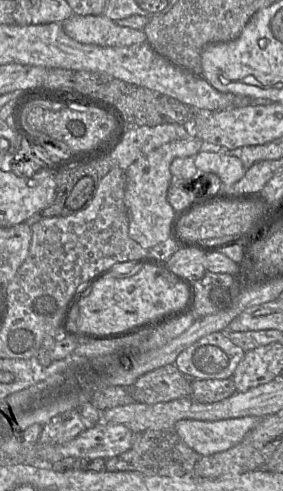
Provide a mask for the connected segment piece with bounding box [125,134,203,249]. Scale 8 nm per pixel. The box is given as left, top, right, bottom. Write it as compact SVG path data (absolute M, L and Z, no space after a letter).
M195 136L166 143L132 163L126 172L125 205L128 214L129 236L146 249L173 238L174 226L179 210L174 210L167 199L168 190L173 185L170 166L174 159L195 157L202 145Z

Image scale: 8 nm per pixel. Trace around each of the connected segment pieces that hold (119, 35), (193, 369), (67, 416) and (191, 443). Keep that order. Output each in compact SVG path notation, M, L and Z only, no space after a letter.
M73 14L62 27L69 37L83 44L124 47L147 42L143 30L119 26L104 15Z
M215 332L183 350L174 365L190 380L227 379L232 377L245 353L226 336L226 332Z
M77 409L54 416L43 425L38 441L42 444L61 444L71 441L86 430L83 417Z
M254 416L218 421L182 419L175 424L174 430L186 445L202 457L236 446L260 419Z

